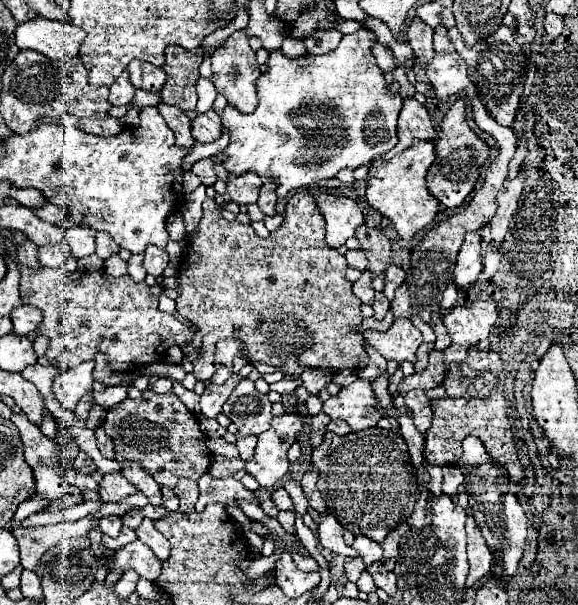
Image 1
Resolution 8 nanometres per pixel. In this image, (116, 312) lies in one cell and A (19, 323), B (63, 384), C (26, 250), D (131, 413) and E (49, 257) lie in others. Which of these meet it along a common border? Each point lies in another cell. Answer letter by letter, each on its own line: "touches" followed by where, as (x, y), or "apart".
A: touches (38, 309)
B: touches (81, 363)
C: touches (29, 267)
D: apart
E: touches (50, 267)

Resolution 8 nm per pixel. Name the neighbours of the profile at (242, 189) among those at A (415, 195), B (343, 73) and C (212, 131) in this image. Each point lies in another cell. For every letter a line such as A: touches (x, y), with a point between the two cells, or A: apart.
A: apart
B: touches (254, 173)
C: apart

